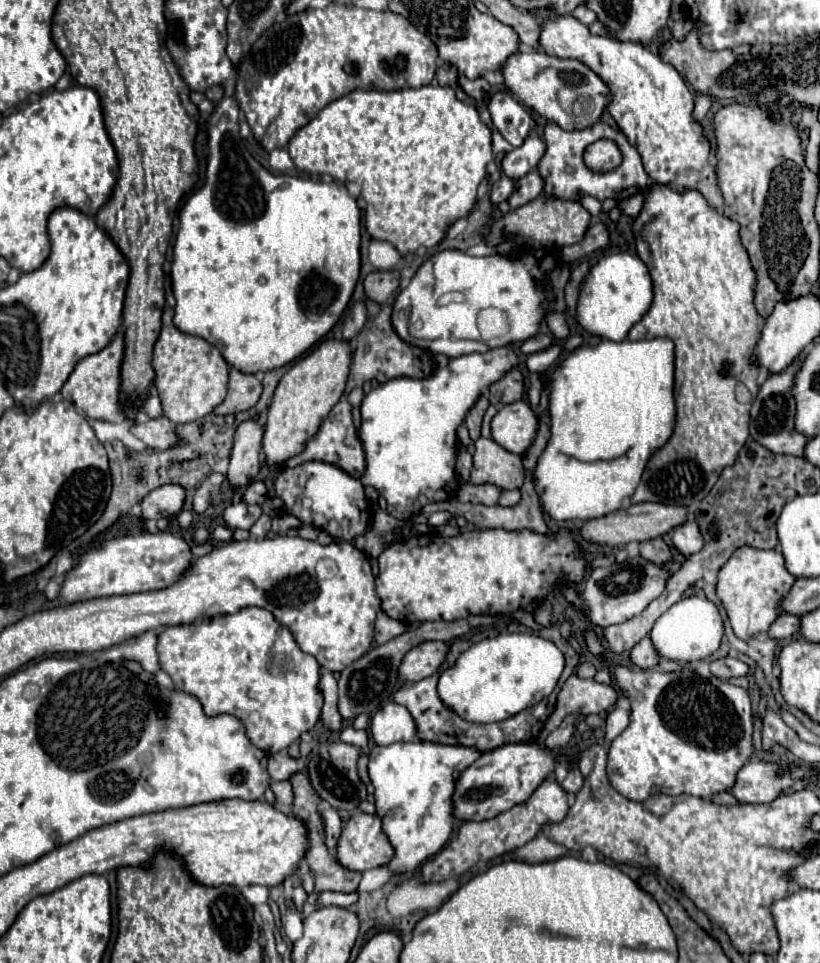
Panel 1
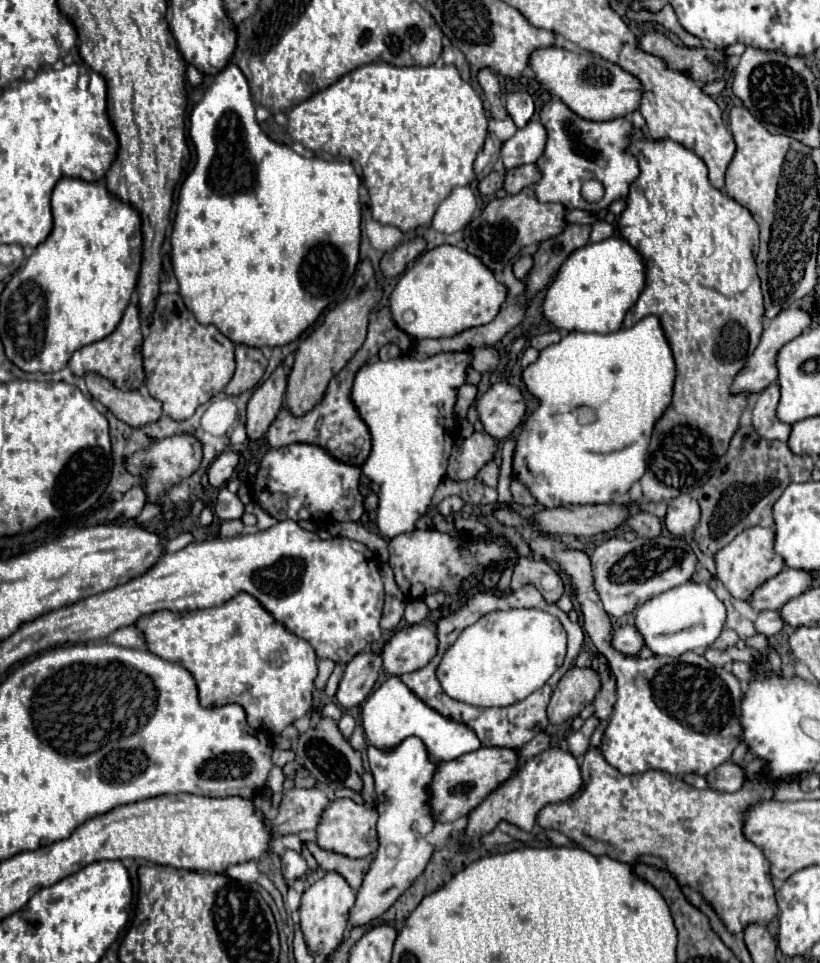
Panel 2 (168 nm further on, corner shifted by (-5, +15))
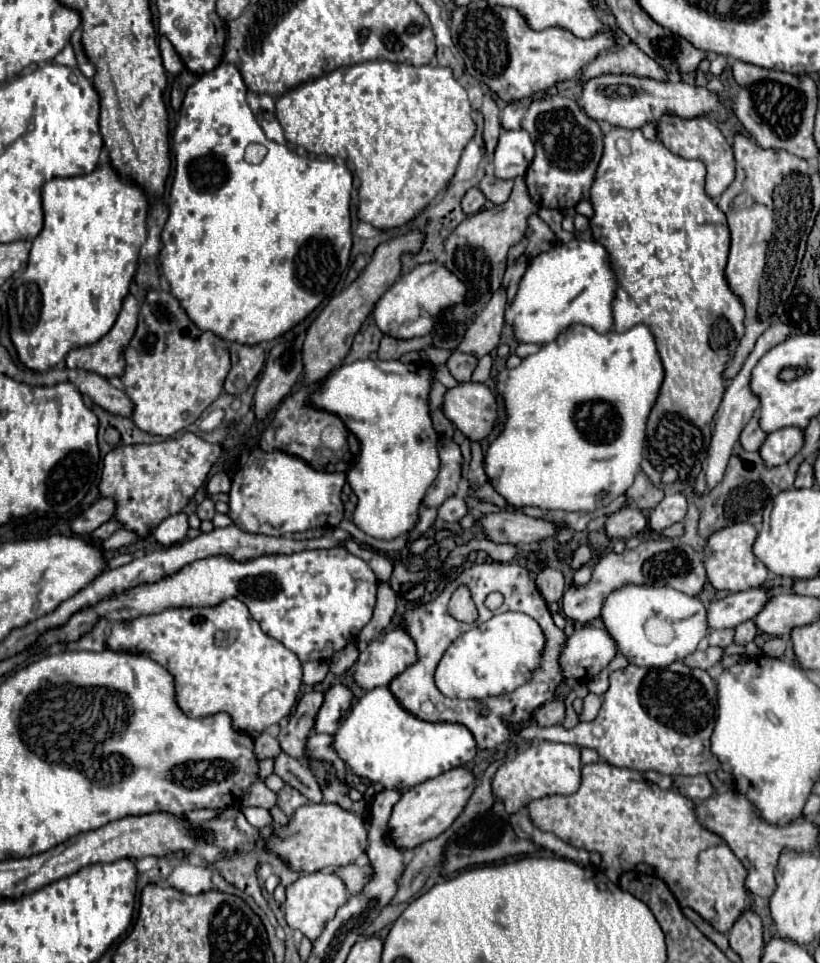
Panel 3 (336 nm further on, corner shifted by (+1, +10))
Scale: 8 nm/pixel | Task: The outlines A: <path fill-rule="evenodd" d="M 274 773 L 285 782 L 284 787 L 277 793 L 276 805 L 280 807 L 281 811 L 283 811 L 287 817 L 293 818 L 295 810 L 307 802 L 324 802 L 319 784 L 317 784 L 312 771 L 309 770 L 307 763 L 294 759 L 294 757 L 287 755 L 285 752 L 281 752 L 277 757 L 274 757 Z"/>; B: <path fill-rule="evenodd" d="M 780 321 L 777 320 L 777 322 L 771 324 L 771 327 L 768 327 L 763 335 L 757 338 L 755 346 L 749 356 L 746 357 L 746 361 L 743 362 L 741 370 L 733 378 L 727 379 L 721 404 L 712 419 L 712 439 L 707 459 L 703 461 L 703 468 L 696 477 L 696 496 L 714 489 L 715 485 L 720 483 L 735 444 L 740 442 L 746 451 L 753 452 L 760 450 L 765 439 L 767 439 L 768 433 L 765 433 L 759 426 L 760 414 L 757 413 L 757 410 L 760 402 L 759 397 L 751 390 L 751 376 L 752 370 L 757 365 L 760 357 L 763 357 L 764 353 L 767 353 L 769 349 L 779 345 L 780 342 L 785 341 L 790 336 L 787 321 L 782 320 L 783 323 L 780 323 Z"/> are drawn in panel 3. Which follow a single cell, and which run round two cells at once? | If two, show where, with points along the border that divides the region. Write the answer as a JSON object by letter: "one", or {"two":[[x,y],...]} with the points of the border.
{"A":{"two":[[285,784],[289,784],[298,790],[308,801]]},"B":{"two":[[756,413],[746,422],[746,425],[739,434],[739,441]]}}

